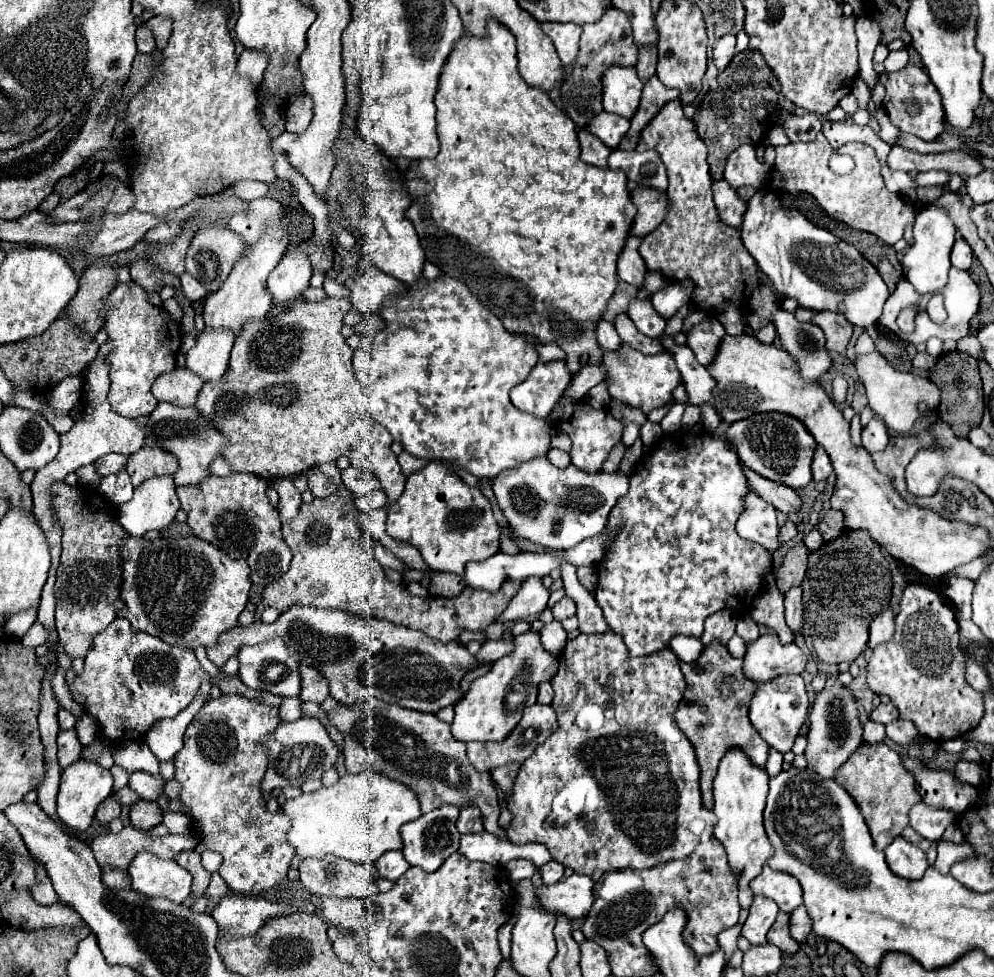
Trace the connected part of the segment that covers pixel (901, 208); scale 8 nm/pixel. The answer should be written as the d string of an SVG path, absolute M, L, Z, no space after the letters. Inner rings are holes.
M820 133L812 143L790 143L776 147L774 151L776 161L768 179L768 187L772 191L776 189L790 195L806 193L818 201L828 217L846 223L852 229L872 233L888 245L894 245L898 239L902 239L904 227L912 225L916 213L920 213L916 207L906 207L898 193L890 193L884 187L880 163L874 155L874 149L864 143L848 143L834 149ZM832 153L850 155L854 159L854 169L848 175L834 175L828 167L828 159Z

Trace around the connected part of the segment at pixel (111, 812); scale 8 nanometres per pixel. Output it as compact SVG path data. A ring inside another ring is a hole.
M108 797L96 811L96 819L104 825L104 823L110 823L112 819L118 819L120 817L120 805L114 803L112 797Z

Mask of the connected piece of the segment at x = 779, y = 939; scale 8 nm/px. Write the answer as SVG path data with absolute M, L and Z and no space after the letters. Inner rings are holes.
M778 913L766 939L768 939L768 943L776 945L780 951L784 951L788 955L794 955L798 951L798 943L790 937L790 931L788 931L788 915L786 913Z

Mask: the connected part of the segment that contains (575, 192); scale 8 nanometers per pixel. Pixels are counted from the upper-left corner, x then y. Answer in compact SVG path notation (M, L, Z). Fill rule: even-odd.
M490 21L488 25L488 39L478 37L462 37L454 49L454 53L448 57L440 87L436 93L438 99L438 135L440 135L440 153L434 159L422 159L410 165L406 173L406 183L410 189L410 197L414 197L410 209L406 211L406 217L414 223L418 237L422 241L422 249L426 253L426 259L440 267L450 277L458 277L470 285L470 289L482 297L486 307L502 321L506 323L506 329L514 333L530 333L540 339L542 345L556 343L566 353L566 363L572 375L580 373L582 369L582 357L588 357L590 363L602 361L602 349L596 341L596 325L602 319L602 313L606 311L606 305L610 297L614 295L618 287L618 273L616 273L616 261L618 255L630 235L630 227L636 215L636 207L630 199L630 193L626 189L626 175L622 171L612 169L600 169L594 165L588 165L580 159L580 145L576 137L576 125L550 101L548 93L542 89L530 87L518 73L518 57L516 57L516 41L514 35L498 25L496 21Z

